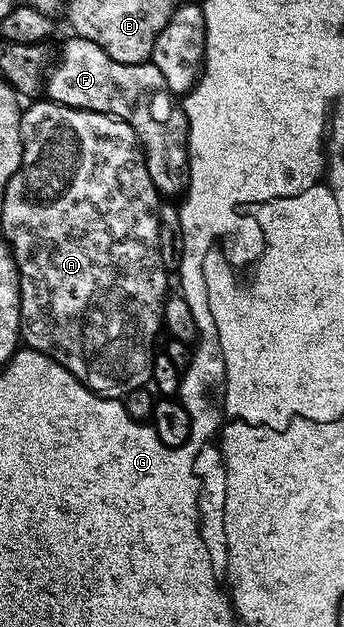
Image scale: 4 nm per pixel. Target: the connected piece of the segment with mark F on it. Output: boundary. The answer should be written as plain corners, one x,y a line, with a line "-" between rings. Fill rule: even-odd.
72,35
71,40
67,40
63,44
63,49
59,52
59,61
51,68
51,73
46,73
45,76
45,96
46,99
51,100
55,104
64,104
70,108
80,108
86,112
100,112
106,116
114,116
116,120
124,120
127,125
133,130
133,134
139,140
139,146
143,149
143,157
147,163
147,169
149,170
149,178
153,178
153,186
164,197
175,196
178,197
185,188
185,177
187,175
187,119
183,113
182,107
177,103
176,97
172,93
168,92
163,79
161,78
161,70
157,70
157,66
150,62
146,64
122,64
117,62
113,58
109,58
109,54
105,54
105,50
101,50
99,46
93,42
89,42
85,38
81,38
77,35

